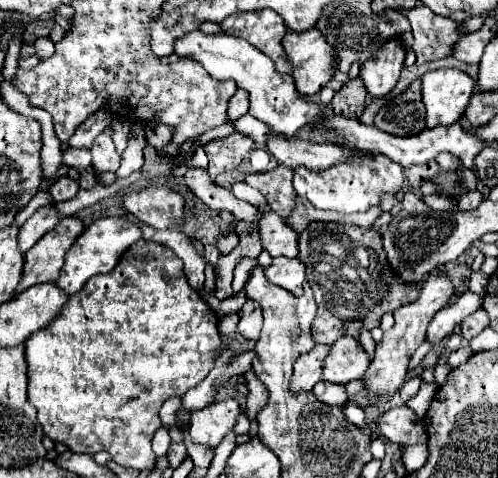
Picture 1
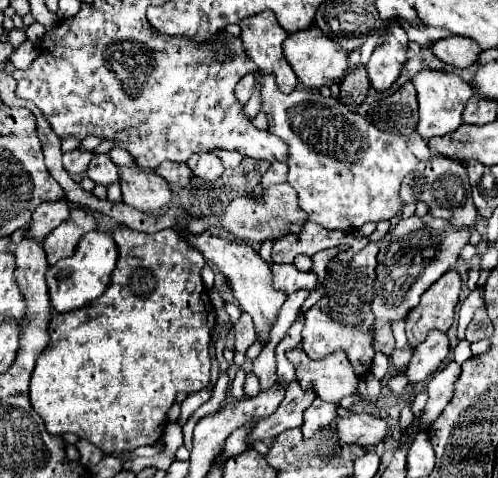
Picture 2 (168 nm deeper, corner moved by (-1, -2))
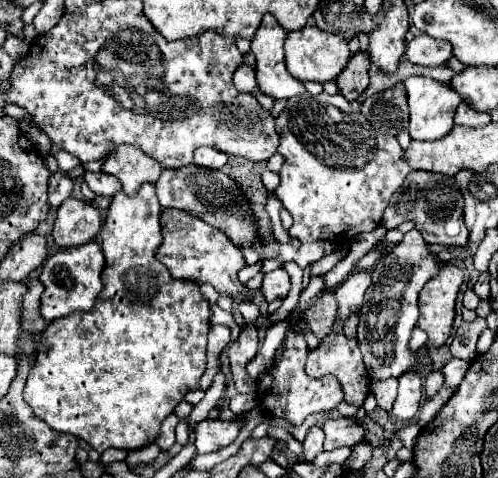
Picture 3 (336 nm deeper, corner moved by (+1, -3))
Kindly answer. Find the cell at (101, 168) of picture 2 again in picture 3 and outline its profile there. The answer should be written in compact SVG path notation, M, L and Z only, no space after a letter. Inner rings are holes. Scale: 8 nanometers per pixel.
M85 172L85 182L99 196L115 196L121 190L121 182L115 176L103 172Z

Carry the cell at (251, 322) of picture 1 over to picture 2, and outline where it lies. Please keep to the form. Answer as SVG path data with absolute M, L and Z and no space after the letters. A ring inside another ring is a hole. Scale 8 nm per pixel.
M241 313L237 325L235 325L235 351L245 353L249 349L249 345L255 343L255 329L251 323L251 317L247 313Z

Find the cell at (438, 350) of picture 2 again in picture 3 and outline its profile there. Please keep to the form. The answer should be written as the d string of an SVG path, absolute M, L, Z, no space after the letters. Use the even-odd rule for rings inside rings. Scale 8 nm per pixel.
M407 372L399 378L399 394L393 404L393 416L401 422L409 422L417 416L423 402L423 382L417 372Z

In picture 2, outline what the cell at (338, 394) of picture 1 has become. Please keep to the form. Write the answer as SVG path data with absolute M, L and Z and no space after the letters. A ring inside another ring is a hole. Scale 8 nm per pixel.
M315 399L307 411L305 411L305 423L303 423L303 437L309 439L315 435L317 429L327 427L337 417L339 403L323 403L323 399Z

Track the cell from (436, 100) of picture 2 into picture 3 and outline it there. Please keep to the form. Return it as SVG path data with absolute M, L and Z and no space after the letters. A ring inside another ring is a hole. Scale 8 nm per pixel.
M411 76L405 82L407 102L409 102L409 134L413 140L439 140L453 128L455 108L461 104L461 96L451 90L447 84L441 84L433 78Z

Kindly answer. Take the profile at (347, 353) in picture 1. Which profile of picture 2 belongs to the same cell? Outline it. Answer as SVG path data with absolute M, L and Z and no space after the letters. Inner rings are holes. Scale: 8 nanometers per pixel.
M299 349L287 351L287 359L295 365L297 381L303 389L315 389L317 397L325 401L341 401L357 391L359 377L351 367L351 361L343 351L335 351L319 361L307 359L307 353Z

